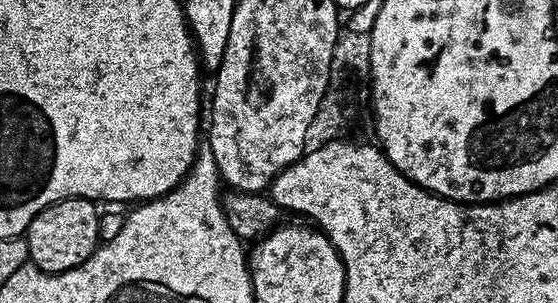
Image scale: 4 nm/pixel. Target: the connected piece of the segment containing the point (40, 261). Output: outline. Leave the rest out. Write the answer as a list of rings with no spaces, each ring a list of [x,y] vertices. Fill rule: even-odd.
[[[65,198],[44,208],[30,222],[25,232],[30,262],[49,274],[59,274],[86,262],[100,245],[98,220],[100,210],[91,199]],[[95,206],[95,207],[94,207]]]

